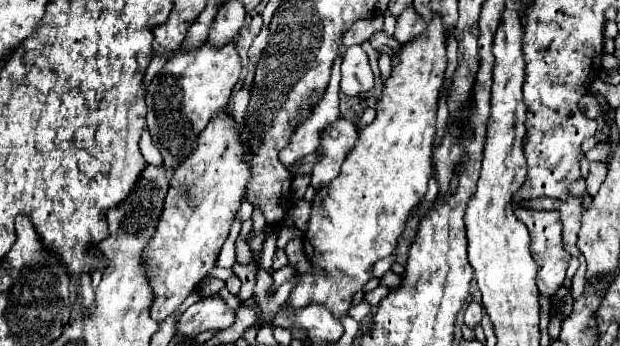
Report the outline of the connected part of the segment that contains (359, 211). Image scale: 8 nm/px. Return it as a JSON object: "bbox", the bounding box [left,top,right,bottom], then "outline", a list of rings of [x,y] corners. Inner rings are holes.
{"bbox":[285,17,445,321],"outline":[[[435,17],[425,29],[425,37],[417,37],[413,45],[399,49],[391,77],[383,83],[373,123],[359,131],[359,141],[345,157],[339,177],[317,191],[303,245],[309,263],[321,269],[323,275],[297,273],[297,285],[285,303],[287,309],[317,303],[325,305],[341,321],[351,309],[353,295],[373,277],[373,265],[397,247],[411,207],[427,191],[437,97],[445,65],[445,29]]]}

